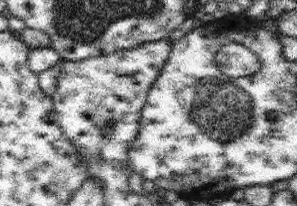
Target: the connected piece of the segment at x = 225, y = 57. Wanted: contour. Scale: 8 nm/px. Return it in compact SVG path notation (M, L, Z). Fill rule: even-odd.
M237 42L222 48L218 60L218 67L221 68L222 73L233 78L251 76L263 65L256 53Z

